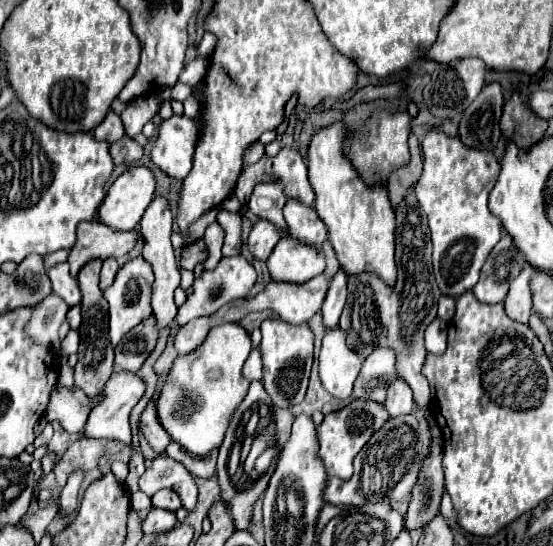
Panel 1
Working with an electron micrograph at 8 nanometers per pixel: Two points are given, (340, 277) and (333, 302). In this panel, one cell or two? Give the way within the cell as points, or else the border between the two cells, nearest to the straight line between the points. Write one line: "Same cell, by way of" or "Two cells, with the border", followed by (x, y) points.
Same cell, by way of (334, 290)

